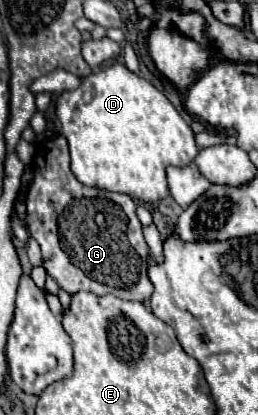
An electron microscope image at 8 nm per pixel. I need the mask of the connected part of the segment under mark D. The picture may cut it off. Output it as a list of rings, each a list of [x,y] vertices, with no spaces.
[[[114,61],[110,65],[106,65],[104,69],[100,69],[98,73],[92,73],[88,77],[82,79],[82,85],[74,91],[64,91],[60,97],[58,97],[58,103],[56,103],[56,117],[60,119],[62,123],[62,135],[68,139],[68,145],[70,145],[70,157],[72,157],[72,173],[76,175],[76,179],[86,185],[86,187],[98,187],[98,189],[106,189],[106,191],[114,191],[114,193],[126,193],[130,195],[132,199],[140,199],[140,203],[148,203],[148,205],[154,205],[158,201],[162,201],[166,195],[168,195],[168,183],[166,183],[166,167],[168,165],[174,165],[174,167],[186,167],[194,161],[194,157],[198,155],[198,145],[196,145],[196,139],[194,139],[194,131],[192,127],[182,119],[182,115],[174,109],[174,105],[152,85],[148,83],[146,79],[134,75],[132,71],[126,69],[126,65]]]

